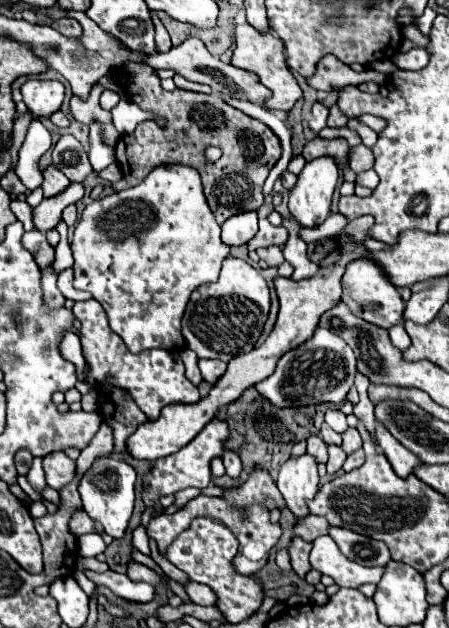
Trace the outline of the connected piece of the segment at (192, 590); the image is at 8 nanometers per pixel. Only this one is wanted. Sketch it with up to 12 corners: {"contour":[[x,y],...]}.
{"contour":[[204,584],[184,586],[190,602],[214,606],[216,594]]}

